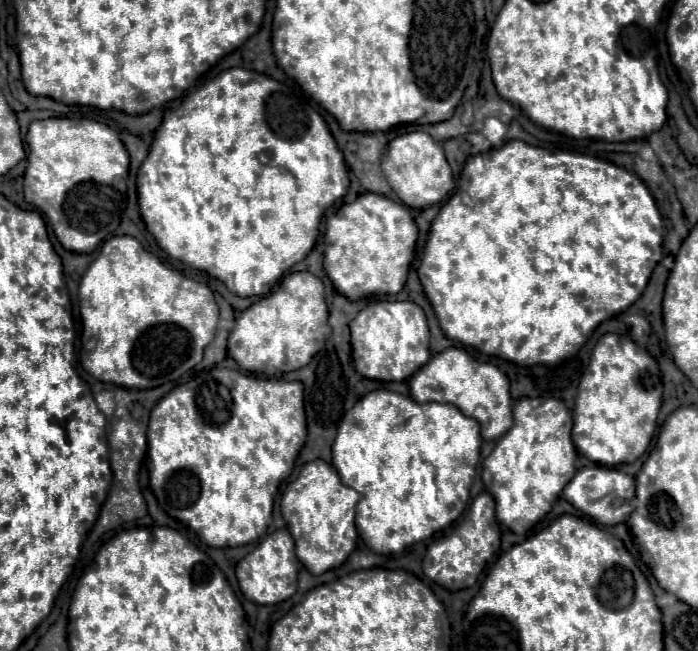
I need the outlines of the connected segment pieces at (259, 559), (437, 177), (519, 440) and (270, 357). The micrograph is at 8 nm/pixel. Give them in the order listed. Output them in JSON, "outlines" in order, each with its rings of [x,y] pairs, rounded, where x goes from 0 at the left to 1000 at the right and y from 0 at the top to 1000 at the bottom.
{"outlines":[[[[400,813],[383,822],[357,853],[340,865],[340,892],[348,914],[371,929],[397,929],[414,920],[426,908],[426,874],[428,862],[423,856],[423,831],[411,813]]],[[[589,201],[589,204],[566,210],[557,220],[557,229],[546,257],[557,284],[569,296],[569,303],[586,318],[609,321],[615,315],[632,312],[649,290],[649,269],[638,244],[635,226],[626,217],[620,217],[617,207],[606,201]]],[[[769,610],[769,613],[744,613],[735,625],[735,656],[712,677],[703,699],[692,708],[692,742],[698,754],[706,760],[712,773],[712,800],[732,813],[741,822],[755,819],[766,803],[772,803],[792,779],[807,748],[824,730],[824,702],[827,693],[818,677],[818,634],[807,622],[807,616],[792,610]]],[[[443,416],[417,419],[388,453],[340,484],[337,502],[328,515],[328,545],[345,567],[362,573],[414,573],[440,561],[446,548],[463,536],[471,512],[463,432]]]]}

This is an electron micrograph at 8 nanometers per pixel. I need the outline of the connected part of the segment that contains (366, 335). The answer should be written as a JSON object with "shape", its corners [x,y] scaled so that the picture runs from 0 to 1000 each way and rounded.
{"shape":[[[537,462],[503,493],[503,533],[509,570],[540,585],[580,585],[606,564],[615,542],[615,502],[609,481],[592,462]]]}

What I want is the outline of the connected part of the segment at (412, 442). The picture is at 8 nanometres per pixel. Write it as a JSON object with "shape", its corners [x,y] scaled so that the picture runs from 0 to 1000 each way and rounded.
{"shape":[[[543,598],[543,601],[532,601],[529,607],[523,607],[517,616],[509,619],[506,628],[500,628],[494,634],[494,641],[489,642],[483,657],[483,671],[476,685],[476,713],[489,730],[489,739],[509,751],[517,760],[517,770],[511,776],[511,794],[509,794],[509,806],[511,806],[511,819],[514,825],[523,831],[523,837],[537,846],[537,849],[574,849],[580,840],[615,828],[620,819],[640,813],[652,797],[658,797],[658,791],[663,788],[669,770],[672,770],[672,748],[681,730],[681,714],[686,708],[686,687],[689,687],[689,668],[686,668],[686,650],[669,637],[663,637],[658,628],[652,628],[649,622],[638,622],[638,619],[597,619],[589,610],[580,610],[574,604],[563,604],[554,598]]]}

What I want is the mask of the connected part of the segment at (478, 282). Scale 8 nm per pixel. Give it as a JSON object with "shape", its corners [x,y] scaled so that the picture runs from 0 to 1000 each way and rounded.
{"shape":[[[732,217],[669,244],[658,293],[617,346],[597,419],[643,521],[741,561],[794,562],[821,548],[858,496],[904,472],[948,396],[947,327],[910,266],[855,241]]]}

